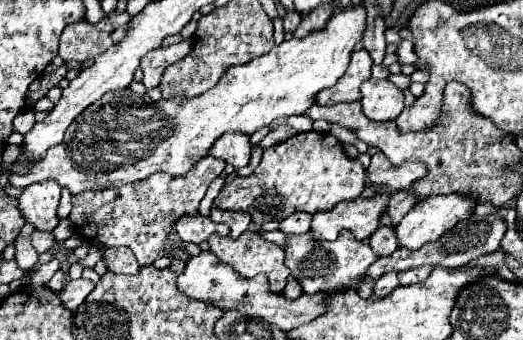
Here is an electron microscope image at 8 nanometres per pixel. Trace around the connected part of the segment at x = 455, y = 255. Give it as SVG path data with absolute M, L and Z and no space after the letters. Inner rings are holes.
M487 215L483 219L467 219L467 221L461 221L457 223L449 233L445 233L441 239L437 241L431 241L427 245L423 245L421 249L417 251L409 251L405 247L399 247L395 253L391 253L389 257L379 257L369 269L367 273L361 275L361 281L363 279L371 279L371 281L377 281L379 277L383 277L385 273L389 271L409 271L409 269L415 269L415 267L423 267L423 265L433 265L433 267L447 267L447 269L453 269L453 267L463 267L471 261L475 261L477 257L481 255L487 255L487 253L493 253L499 249L499 243L505 235L507 227L505 227L505 221L499 217L499 215Z

